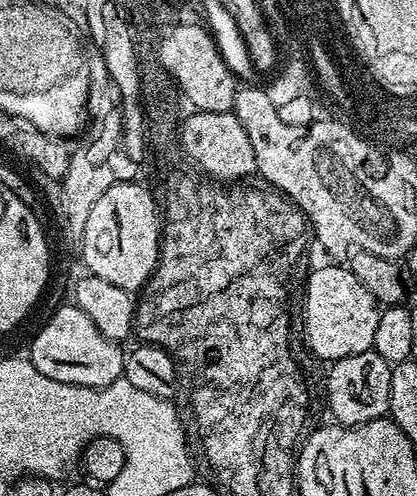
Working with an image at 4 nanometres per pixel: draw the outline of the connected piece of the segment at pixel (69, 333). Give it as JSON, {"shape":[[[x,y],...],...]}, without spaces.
{"shape":[[[75,305],[61,307],[41,328],[29,347],[29,362],[47,377],[64,383],[75,383],[81,387],[106,387],[122,376],[125,370],[126,352],[120,351],[114,340],[108,339],[99,329],[95,329],[95,321],[83,313]]]}

